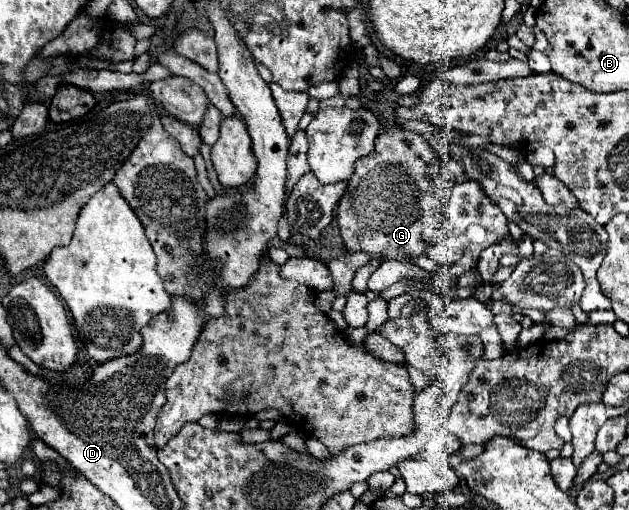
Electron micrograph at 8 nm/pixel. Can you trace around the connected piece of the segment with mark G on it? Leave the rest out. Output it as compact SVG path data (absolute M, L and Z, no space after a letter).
M402 125L386 129L376 139L376 149L358 159L352 179L338 203L338 227L346 245L346 253L368 253L382 261L396 259L402 263L414 263L416 257L426 255L428 247L440 239L442 223L442 205L448 201L448 193L456 185L454 175L444 169L444 163L438 163L438 155L430 151L430 145L420 133L408 131Z

